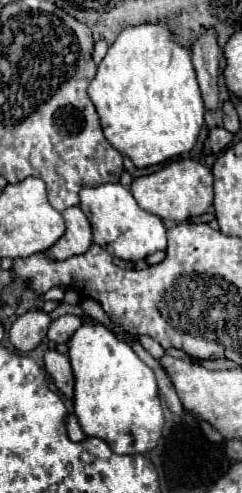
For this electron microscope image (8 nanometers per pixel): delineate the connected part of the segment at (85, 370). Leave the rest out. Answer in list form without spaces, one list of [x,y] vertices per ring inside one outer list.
[[[84,322],[68,342],[68,358],[74,370],[74,412],[86,436],[102,438],[114,452],[140,454],[152,450],[160,438],[164,416],[156,378],[134,350],[118,340],[100,322]]]

